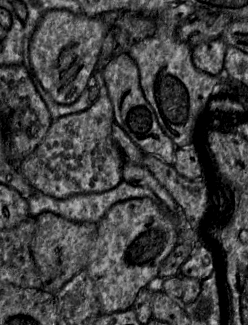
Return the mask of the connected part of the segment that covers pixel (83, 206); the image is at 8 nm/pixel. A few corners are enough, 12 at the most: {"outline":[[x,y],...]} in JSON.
{"outline":[[125,181],[102,193],[57,199],[35,190],[32,217],[52,212],[74,222],[99,223],[116,203],[149,197]]}

